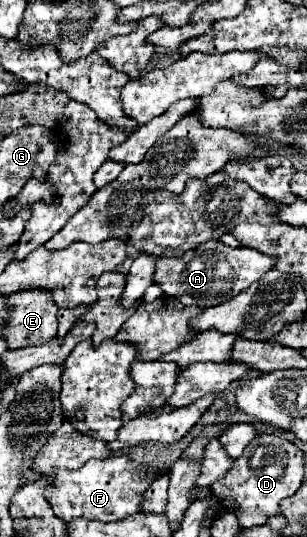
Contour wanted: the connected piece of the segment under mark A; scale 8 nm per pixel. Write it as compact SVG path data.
M206 240L198 248L184 252L180 258L158 258L154 284L170 298L182 304L194 304L198 308L210 308L224 300L234 298L246 290L252 282L260 280L268 270L274 268L274 258L252 248L230 248L220 240Z

